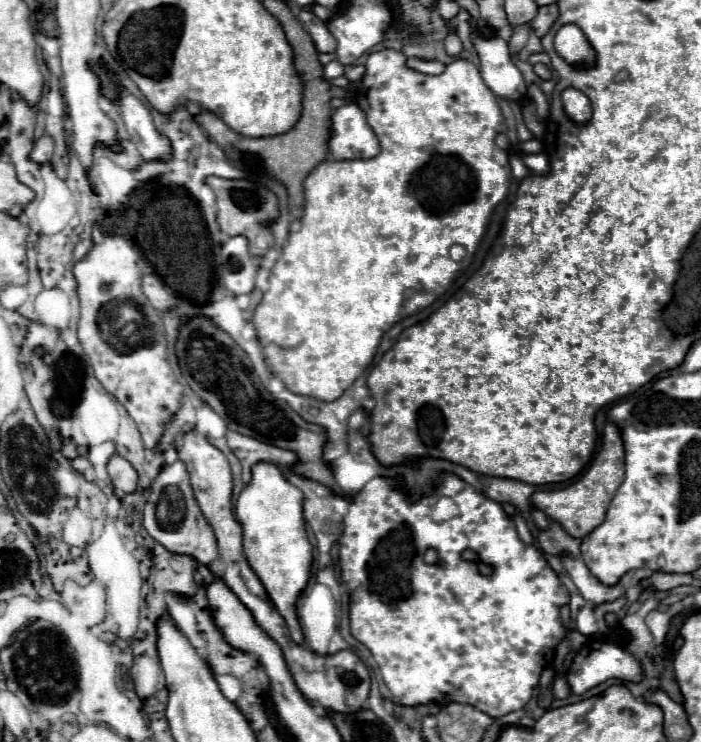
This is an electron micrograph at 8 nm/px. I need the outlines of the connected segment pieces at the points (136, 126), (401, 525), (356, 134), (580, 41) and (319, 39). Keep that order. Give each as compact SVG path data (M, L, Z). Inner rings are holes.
M123 93L117 107L143 161L169 161L173 155L171 141L157 131L151 111L131 93Z
M441 473L437 489L453 489L453 495L449 495L455 505L459 507L459 517L445 521L445 523L433 523L431 521L431 511L433 505L437 501L437 493L431 491L427 495L423 495L419 501L409 501L407 499L407 489L403 485L401 477L373 477L361 491L357 491L357 495L353 495L353 501L349 503L349 513L345 515L345 531L343 537L339 539L339 557L341 557L341 569L343 569L343 581L349 585L351 589L351 609L349 609L349 619L351 619L351 633L357 641L361 641L363 645L367 645L367 649L373 653L379 669L381 669L381 677L387 685L387 689L393 695L393 701L399 705L421 705L421 703L467 703L477 707L479 711L487 713L489 717L501 717L507 715L511 711L521 709L529 699L533 689L539 683L539 675L543 669L551 667L553 663L553 655L555 649L559 645L559 641L565 637L565 627L561 623L561 615L559 609L563 605L569 603L569 591L565 589L565 585L559 581L557 573L549 567L545 555L535 547L535 545L527 545L519 539L517 529L513 519L501 509L499 503L491 501L489 497L477 493L469 483L465 483L463 479L459 479L453 473ZM427 549L435 549L439 553L439 561L435 565L427 565L423 561L423 553ZM465 549L473 549L479 559L483 563L489 563L493 567L491 575L481 575L477 569L477 563L473 561L465 561L461 557L461 553Z
M347 103L333 111L327 145L333 159L371 159L381 151L379 139L357 103Z
M567 23L561 27L561 55L571 65L583 63L589 67L595 61L595 53L591 49L591 45L587 43L581 29L573 23Z
M303 9L297 17L299 17L301 25L305 27L305 31L311 35L311 39L313 39L313 43L315 43L315 49L317 49L319 53L331 53L331 51L335 49L337 41L335 41L335 37L329 33L327 25L325 25L321 19L317 19L317 17L315 17L311 11L307 11L307 9Z

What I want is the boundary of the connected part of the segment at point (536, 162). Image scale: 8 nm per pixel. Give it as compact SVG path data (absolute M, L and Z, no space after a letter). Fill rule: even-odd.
M537 153L537 155L523 155L521 159L523 159L523 163L531 169L531 173L537 173L537 175L549 173L549 159L547 159L543 153Z

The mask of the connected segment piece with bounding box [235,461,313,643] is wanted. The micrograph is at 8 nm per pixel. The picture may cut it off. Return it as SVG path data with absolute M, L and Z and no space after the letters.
M259 461L251 467L251 481L237 497L235 517L243 527L243 549L251 569L257 573L277 611L287 621L291 639L295 643L303 643L295 603L309 581L313 559L313 547L303 519L303 491L285 479L279 465Z

